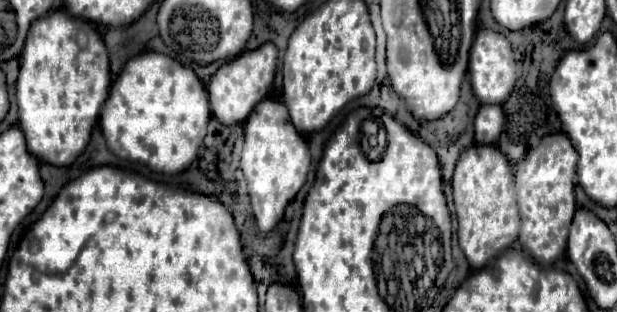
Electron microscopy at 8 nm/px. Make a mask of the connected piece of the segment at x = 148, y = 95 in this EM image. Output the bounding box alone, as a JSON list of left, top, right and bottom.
[101,52,211,174]

